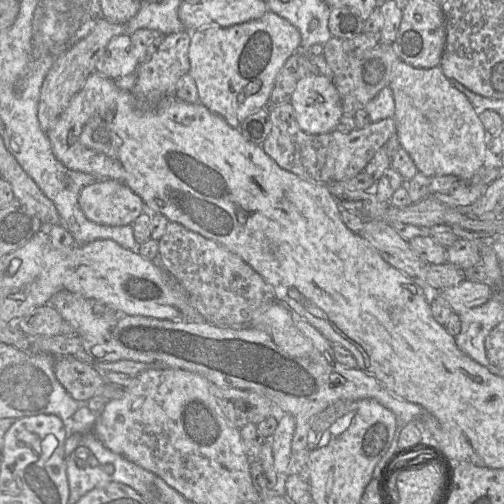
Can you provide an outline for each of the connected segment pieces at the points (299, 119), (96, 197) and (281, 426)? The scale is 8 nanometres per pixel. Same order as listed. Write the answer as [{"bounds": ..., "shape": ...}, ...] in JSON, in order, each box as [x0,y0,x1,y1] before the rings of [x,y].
[{"bounds":[290,73,344,134],"shape":[[[320,73],[300,78],[290,103],[298,126],[308,134],[330,133],[344,115],[334,83]]]},{"bounds":[78,179,145,226],"shape":[[[102,179],[85,186],[78,195],[85,217],[105,226],[132,224],[145,210],[142,199],[125,184]]]},{"bounds":[270,414,295,479],"shape":[[[291,414],[278,415],[278,425],[270,437],[272,437],[274,467],[282,479],[287,475],[294,430],[295,418]]]}]

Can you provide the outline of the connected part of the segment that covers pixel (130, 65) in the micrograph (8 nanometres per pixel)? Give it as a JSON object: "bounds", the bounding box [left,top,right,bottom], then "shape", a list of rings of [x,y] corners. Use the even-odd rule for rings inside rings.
{"bounds":[96,34,139,81],"shape":[[[120,34],[113,37],[96,62],[96,71],[115,81],[137,71],[139,62],[133,52],[130,35]]]}

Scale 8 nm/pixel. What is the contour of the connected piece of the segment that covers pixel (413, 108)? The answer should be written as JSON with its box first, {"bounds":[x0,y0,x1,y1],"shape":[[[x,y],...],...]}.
{"bounds":[388,60,488,179],"shape":[[[397,60],[388,86],[393,93],[396,135],[418,172],[428,177],[454,175],[470,179],[488,156],[488,135],[478,110],[457,90],[439,66],[415,68]]]}

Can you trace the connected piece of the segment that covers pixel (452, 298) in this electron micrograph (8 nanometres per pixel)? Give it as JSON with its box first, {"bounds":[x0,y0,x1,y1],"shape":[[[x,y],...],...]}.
{"bounds":[436,280,493,314],"shape":[[[464,280],[458,285],[437,291],[436,295],[441,296],[456,314],[485,304],[493,293],[493,289],[486,283]]]}

